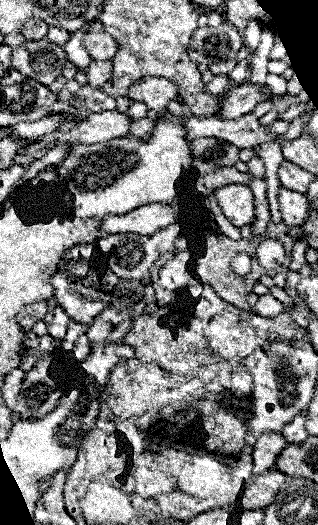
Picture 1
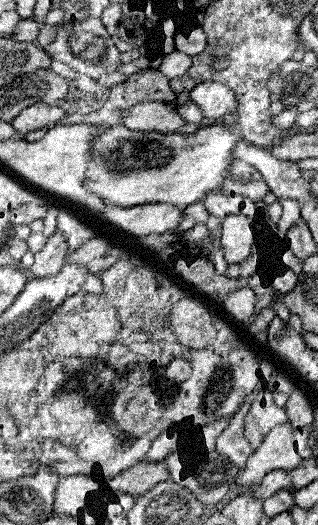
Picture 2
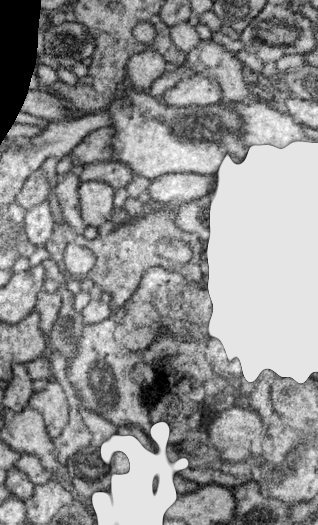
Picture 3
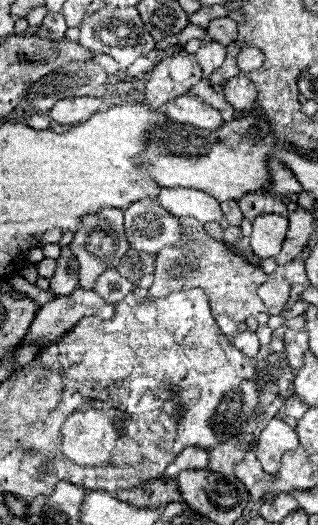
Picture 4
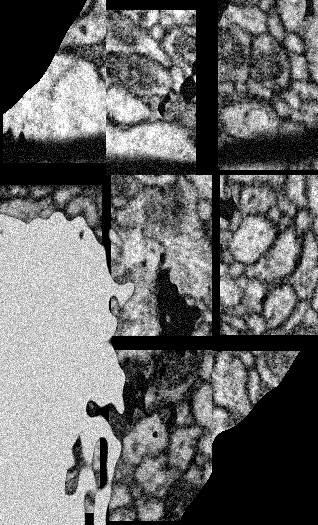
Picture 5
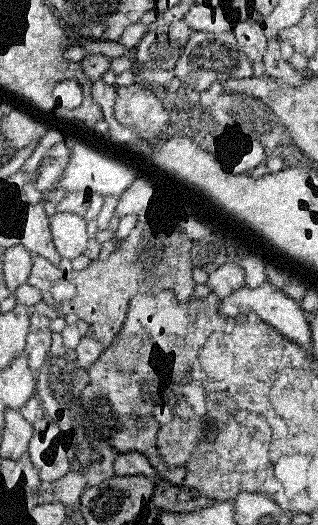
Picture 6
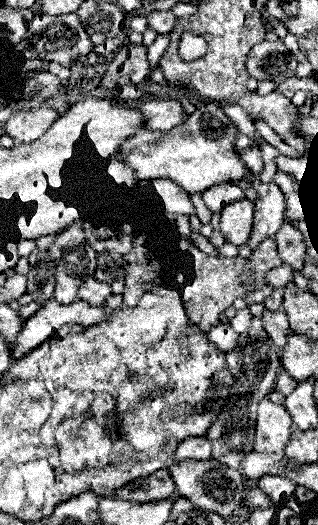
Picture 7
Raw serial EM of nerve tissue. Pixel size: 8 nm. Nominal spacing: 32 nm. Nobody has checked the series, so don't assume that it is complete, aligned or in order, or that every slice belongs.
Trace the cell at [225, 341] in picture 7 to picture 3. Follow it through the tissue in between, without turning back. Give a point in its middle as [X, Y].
[94, 312]

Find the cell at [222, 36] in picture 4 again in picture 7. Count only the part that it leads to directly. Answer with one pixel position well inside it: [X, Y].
[163, 22]

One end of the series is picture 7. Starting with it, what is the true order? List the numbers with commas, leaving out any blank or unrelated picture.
7, 6, 5, 4, 3, 2, 1

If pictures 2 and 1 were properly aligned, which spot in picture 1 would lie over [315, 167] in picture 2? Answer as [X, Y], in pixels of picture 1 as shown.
[272, 110]

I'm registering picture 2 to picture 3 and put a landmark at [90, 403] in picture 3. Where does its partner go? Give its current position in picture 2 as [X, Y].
[226, 408]

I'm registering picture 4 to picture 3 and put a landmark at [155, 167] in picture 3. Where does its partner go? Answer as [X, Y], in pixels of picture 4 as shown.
[215, 190]

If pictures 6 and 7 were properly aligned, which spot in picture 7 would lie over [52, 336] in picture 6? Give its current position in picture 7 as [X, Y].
[260, 318]

